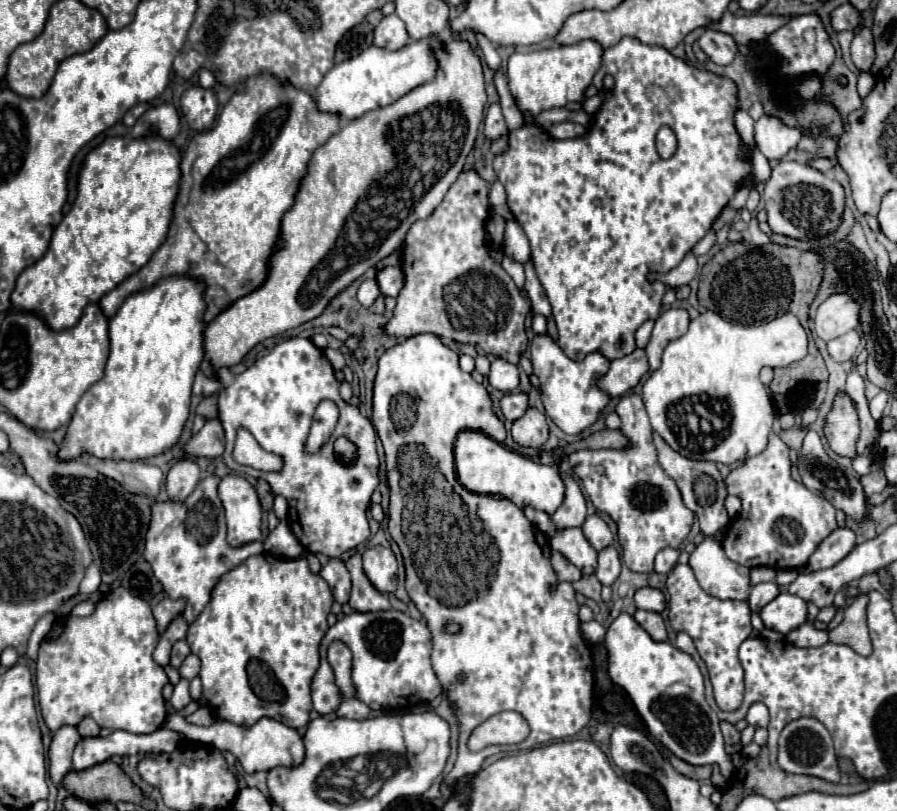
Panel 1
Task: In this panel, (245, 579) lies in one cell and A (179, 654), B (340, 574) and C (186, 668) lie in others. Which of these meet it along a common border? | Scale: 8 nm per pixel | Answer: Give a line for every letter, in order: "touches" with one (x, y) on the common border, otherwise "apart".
A: touches (188, 645)
B: touches (328, 585)
C: touches (198, 661)

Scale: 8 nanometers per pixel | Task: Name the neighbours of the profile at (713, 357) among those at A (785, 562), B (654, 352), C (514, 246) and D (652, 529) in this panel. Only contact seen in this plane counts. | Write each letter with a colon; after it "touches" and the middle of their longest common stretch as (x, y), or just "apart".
A: touches (760, 452)
B: touches (668, 344)
C: apart
D: touches (647, 413)

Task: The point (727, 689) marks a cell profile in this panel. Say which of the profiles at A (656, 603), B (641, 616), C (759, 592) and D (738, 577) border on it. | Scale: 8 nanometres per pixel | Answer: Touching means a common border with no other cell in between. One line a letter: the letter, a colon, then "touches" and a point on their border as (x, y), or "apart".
A: touches (666, 602)
B: touches (666, 622)
C: touches (748, 605)
D: touches (709, 593)

